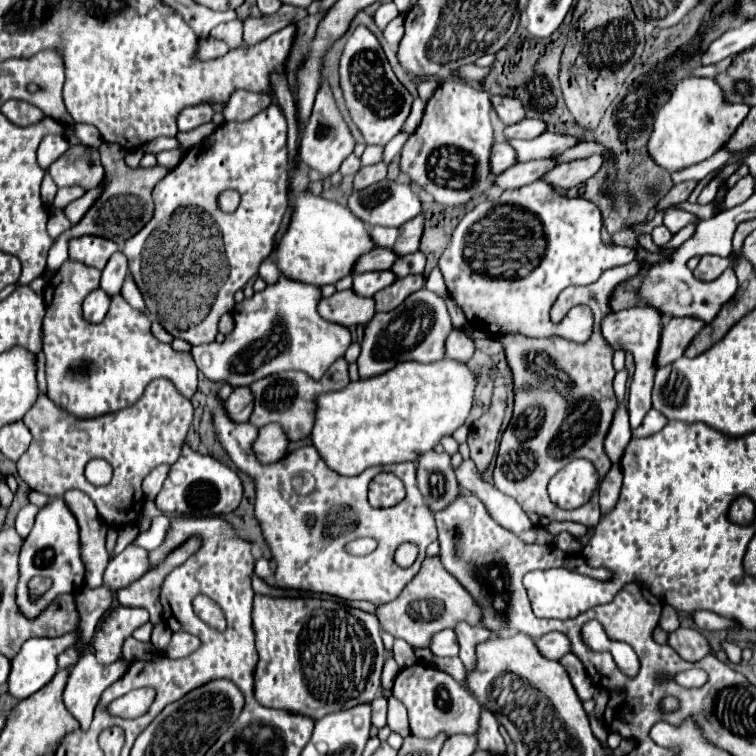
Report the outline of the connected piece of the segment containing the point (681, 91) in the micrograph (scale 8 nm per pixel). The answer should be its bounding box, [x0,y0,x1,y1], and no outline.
[646,76,744,172]

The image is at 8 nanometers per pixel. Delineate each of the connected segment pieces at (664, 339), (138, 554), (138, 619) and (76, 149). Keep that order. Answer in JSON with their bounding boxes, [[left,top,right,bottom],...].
[[656,318,704,368],[104,544,148,592],[92,606,148,664],[48,144,104,190]]

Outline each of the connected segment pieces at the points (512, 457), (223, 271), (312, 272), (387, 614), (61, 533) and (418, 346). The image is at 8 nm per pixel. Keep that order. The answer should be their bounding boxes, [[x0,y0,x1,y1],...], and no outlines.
[[493,262,638,528],[122,104,288,346],[274,164,374,286],[376,556,480,648],[16,498,84,620],[358,288,452,378]]

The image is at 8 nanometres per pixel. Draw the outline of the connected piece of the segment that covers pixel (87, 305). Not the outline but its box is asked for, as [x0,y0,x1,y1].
[84,288,110,324]

